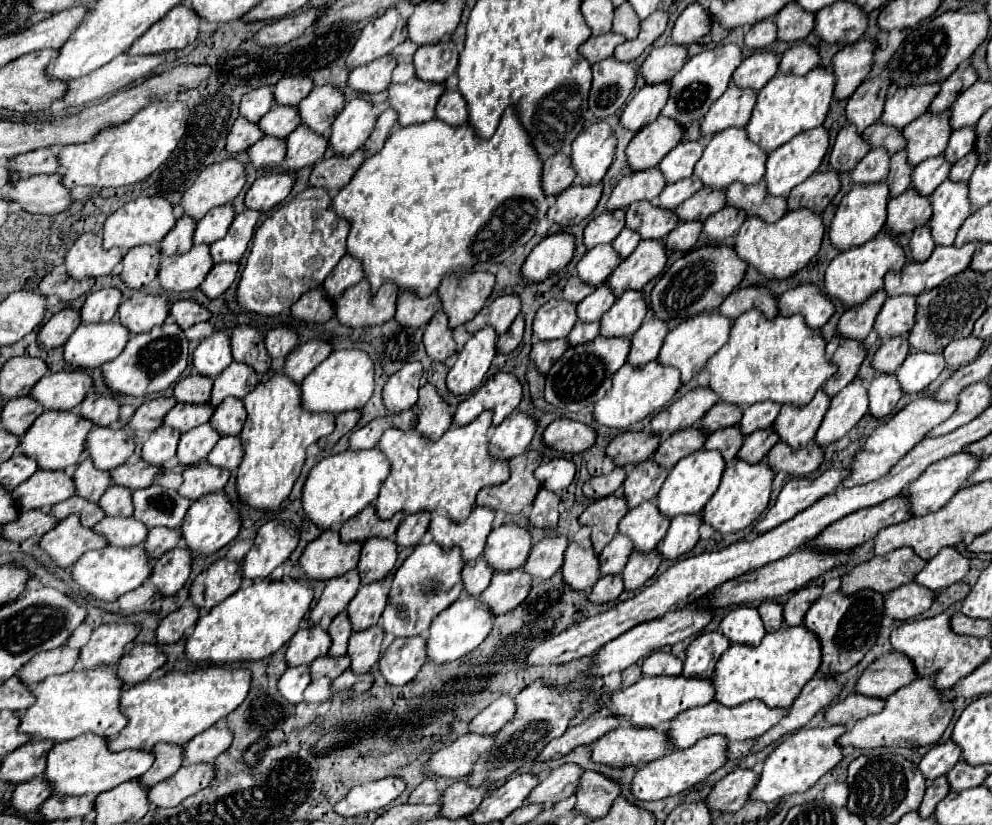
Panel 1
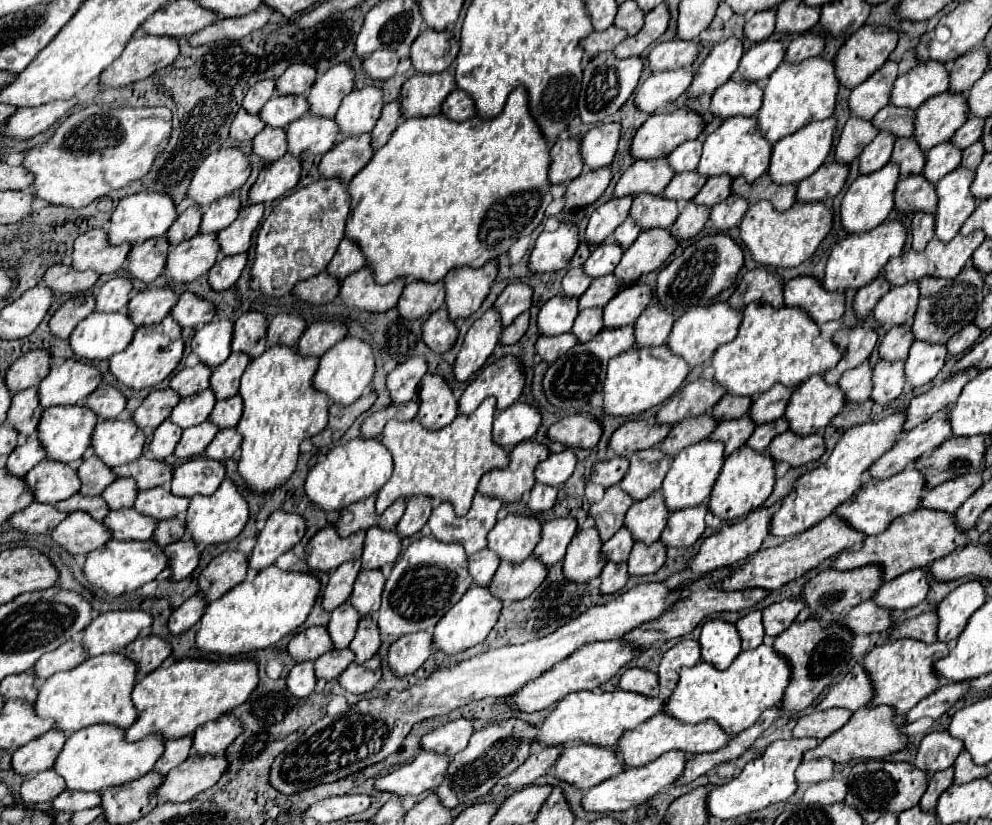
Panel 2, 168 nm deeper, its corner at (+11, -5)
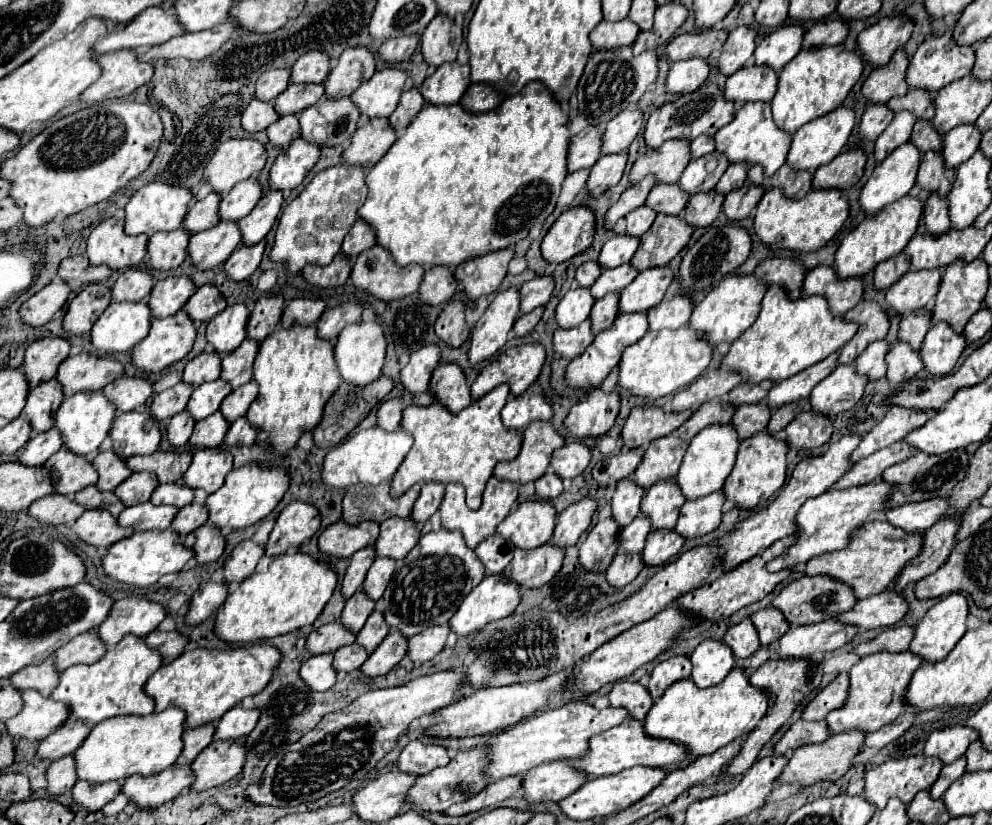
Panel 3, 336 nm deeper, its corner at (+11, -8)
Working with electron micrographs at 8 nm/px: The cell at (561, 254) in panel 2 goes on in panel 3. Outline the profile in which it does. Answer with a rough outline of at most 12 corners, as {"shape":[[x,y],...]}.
{"shape":[[560,214],[542,240],[546,262],[566,262],[592,244],[594,214]]}

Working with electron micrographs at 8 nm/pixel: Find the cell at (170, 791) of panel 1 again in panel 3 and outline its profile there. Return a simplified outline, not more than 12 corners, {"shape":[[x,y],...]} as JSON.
{"shape":[[244,738],[212,742],[192,762],[202,792],[238,776]]}

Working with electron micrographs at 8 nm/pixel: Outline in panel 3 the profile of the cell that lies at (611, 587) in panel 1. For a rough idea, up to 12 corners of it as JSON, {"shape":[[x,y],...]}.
{"shape":[[616,554],[606,570],[614,590],[644,568],[640,554]]}

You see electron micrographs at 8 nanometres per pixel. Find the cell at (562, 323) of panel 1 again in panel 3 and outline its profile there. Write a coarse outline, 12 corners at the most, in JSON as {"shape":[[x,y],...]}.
{"shape":[[572,288],[556,306],[560,328],[582,324],[594,298],[586,288]]}

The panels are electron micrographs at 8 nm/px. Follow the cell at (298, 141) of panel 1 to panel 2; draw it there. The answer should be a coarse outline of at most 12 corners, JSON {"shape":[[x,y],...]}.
{"shape":[[306,113],[288,127],[288,153],[324,155],[336,145],[334,119]]}

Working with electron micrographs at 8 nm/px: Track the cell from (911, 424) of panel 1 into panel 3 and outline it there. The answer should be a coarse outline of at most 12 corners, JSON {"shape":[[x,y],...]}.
{"shape":[[846,434],[826,454],[802,460],[768,508],[720,540],[736,566],[794,534],[794,516],[850,470],[862,442]]}

